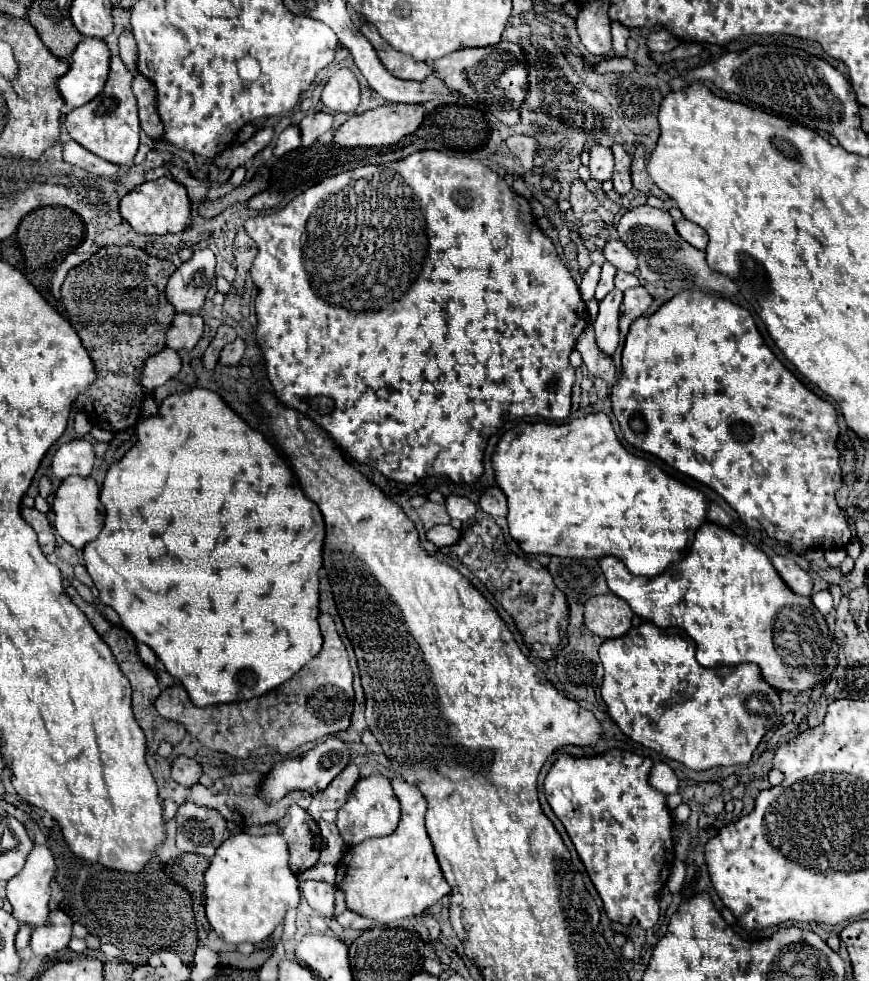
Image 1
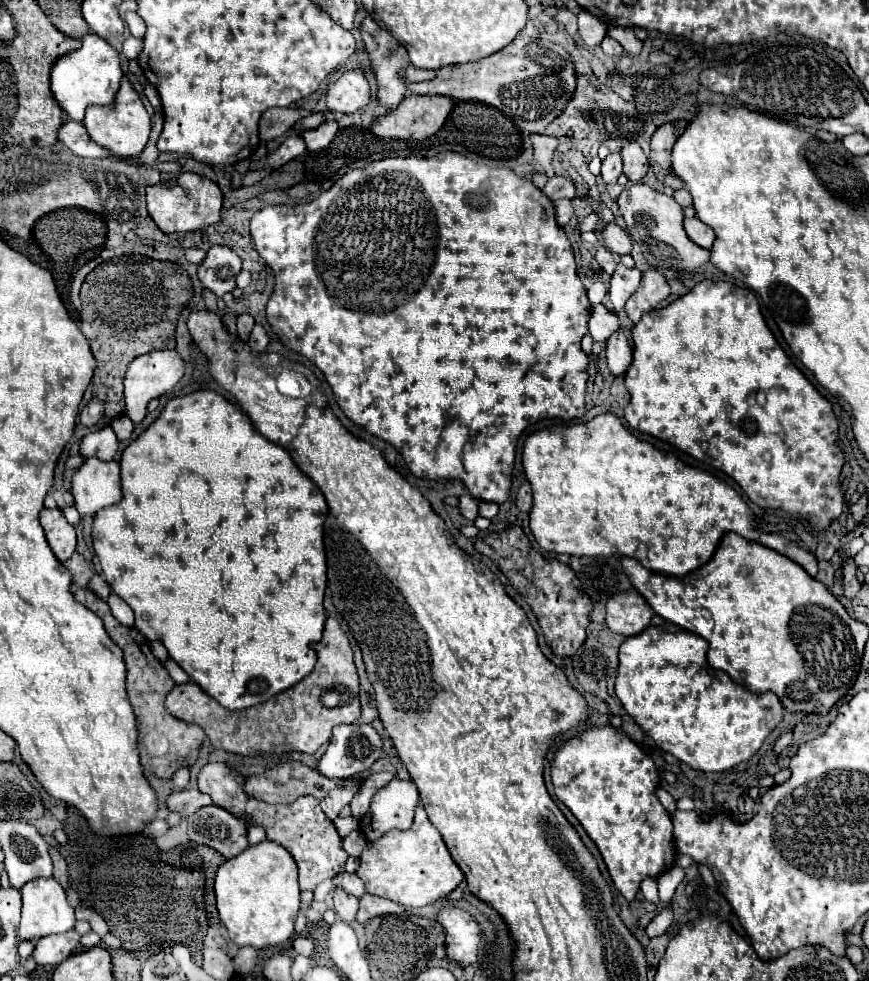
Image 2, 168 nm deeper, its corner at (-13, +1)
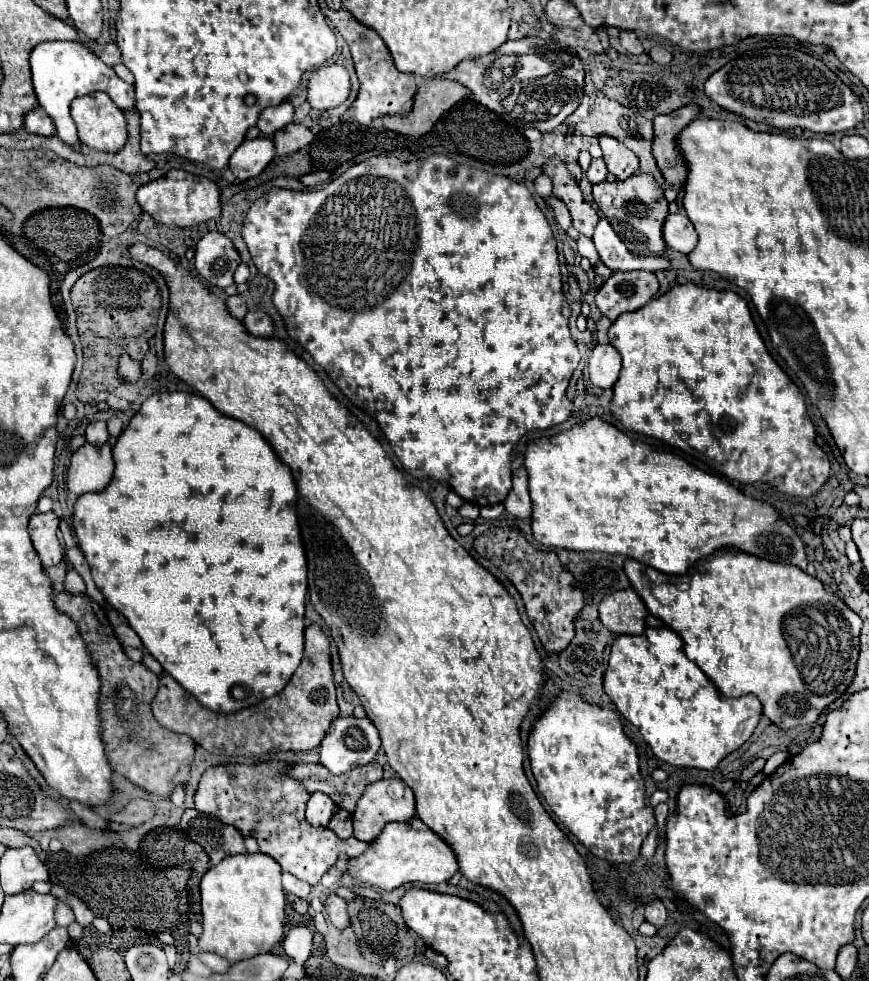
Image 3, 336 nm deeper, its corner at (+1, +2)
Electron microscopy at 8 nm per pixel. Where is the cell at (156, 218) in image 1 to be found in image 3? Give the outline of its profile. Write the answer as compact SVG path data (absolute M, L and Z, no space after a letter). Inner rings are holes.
M172 169L164 177L142 185L136 193L136 199L138 199L140 207L146 213L150 213L158 223L178 225L178 227L200 225L204 221L218 219L222 213L218 185L206 177L196 177L196 175L182 171L182 169Z

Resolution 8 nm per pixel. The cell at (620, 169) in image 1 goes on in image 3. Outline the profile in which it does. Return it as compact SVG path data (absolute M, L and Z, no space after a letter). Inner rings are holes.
M600 135L600 147L604 153L604 161L610 173L618 179L628 179L632 173L638 171L638 157L632 153L624 143L610 135Z

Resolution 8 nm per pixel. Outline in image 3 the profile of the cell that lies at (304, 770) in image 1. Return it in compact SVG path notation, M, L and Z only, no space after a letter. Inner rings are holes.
M338 717L332 721L332 727L320 745L320 763L332 773L332 775L342 775L352 771L358 765L366 765L374 759L376 751L380 749L380 737L374 727L374 723L368 717Z

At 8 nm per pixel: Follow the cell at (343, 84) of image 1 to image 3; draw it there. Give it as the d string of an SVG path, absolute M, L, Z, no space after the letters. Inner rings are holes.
M322 65L308 81L308 103L312 109L326 111L346 101L350 93L350 77L342 65Z

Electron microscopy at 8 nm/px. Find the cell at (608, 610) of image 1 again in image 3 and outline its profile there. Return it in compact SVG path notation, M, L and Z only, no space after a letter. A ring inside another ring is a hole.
M634 589L616 591L600 603L600 621L612 633L638 635L646 629L648 609Z

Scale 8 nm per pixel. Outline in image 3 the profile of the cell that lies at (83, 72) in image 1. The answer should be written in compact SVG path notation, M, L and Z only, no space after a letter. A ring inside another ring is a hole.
M44 41L36 45L30 53L30 67L32 67L32 81L34 91L38 97L38 105L48 113L48 117L54 121L56 137L62 139L66 145L70 145L74 151L80 149L80 139L76 135L76 125L70 117L70 103L72 99L96 91L104 91L110 95L110 99L120 109L132 109L132 85L122 81L112 67L102 63L86 45L80 41Z

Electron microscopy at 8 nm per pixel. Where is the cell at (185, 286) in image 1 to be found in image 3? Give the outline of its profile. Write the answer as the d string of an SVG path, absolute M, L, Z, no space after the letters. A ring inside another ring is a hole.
M206 233L196 245L194 267L198 275L212 287L224 289L234 285L234 271L240 261L240 253L228 235Z

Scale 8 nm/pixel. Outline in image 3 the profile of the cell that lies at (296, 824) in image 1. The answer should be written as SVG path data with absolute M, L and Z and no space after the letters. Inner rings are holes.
M272 761L272 763L258 763L258 765L216 765L210 767L198 785L196 791L196 809L208 815L216 815L222 823L236 827L244 837L252 835L258 845L260 851L270 855L272 859L276 859L280 863L280 867L288 873L292 873L294 877L298 877L300 881L306 881L310 885L318 885L322 875L336 863L338 853L344 853L348 857L360 857L370 843L362 843L356 837L348 837L348 839L340 839L334 831L330 829L318 829L306 823L304 819L304 807L306 801L310 799L310 793L306 791L306 787L294 779L292 775L286 775L286 769L290 765L284 761Z

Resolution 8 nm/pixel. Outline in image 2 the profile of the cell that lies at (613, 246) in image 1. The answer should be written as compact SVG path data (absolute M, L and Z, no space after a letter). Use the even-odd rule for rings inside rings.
M606 224L602 232L602 242L606 248L610 248L618 256L632 254L632 240L618 224Z

